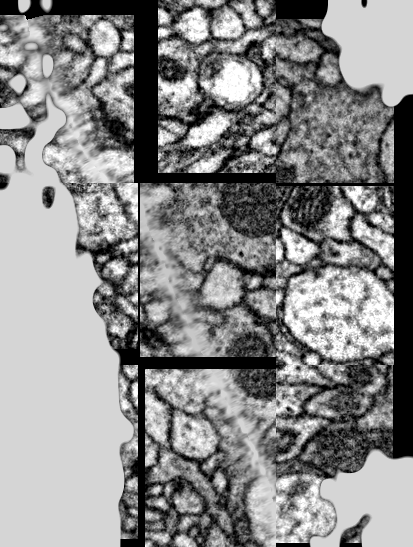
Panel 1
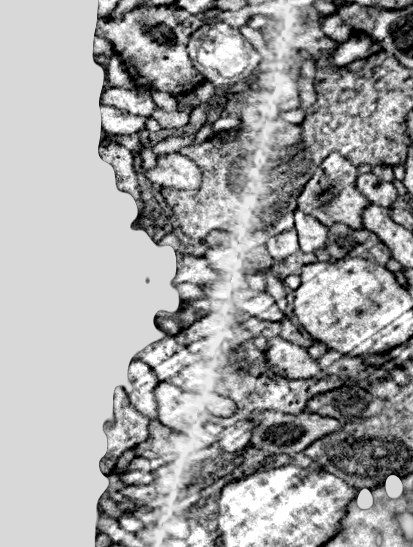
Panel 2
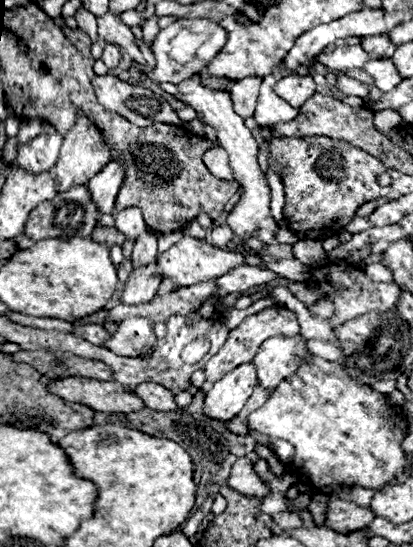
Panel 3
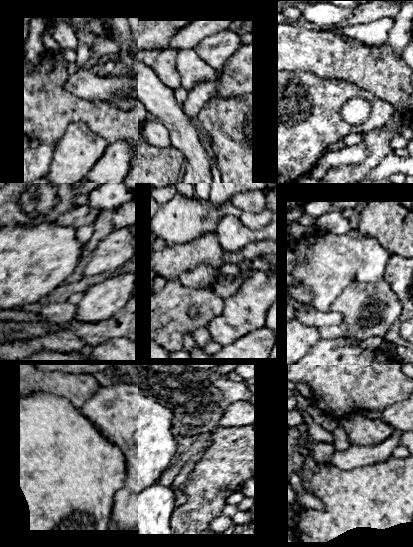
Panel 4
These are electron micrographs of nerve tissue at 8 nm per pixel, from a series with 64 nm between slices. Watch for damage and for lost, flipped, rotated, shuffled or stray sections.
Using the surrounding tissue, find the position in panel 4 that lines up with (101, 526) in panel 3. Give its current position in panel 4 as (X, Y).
(126, 494)

